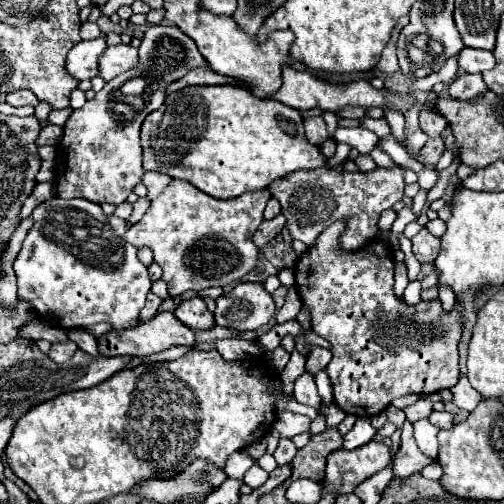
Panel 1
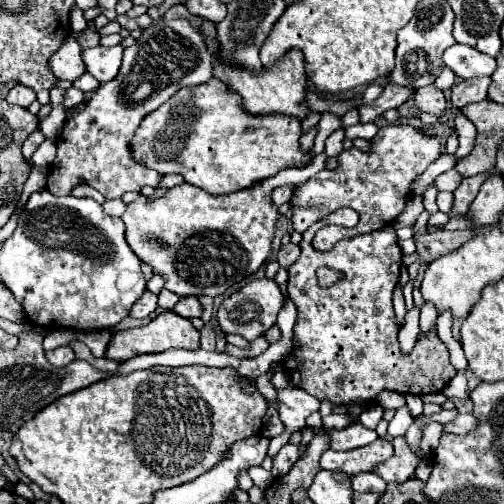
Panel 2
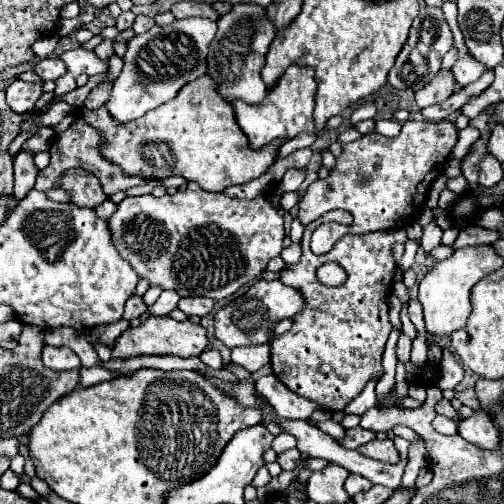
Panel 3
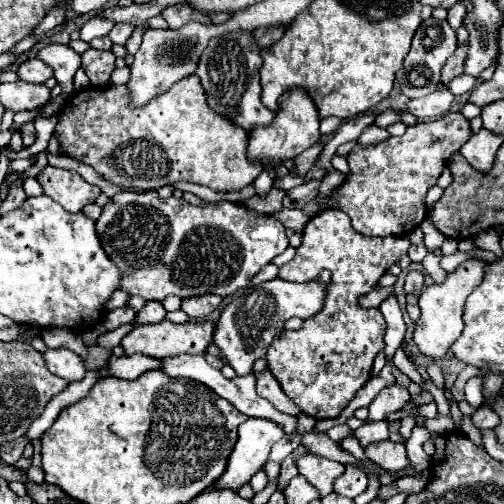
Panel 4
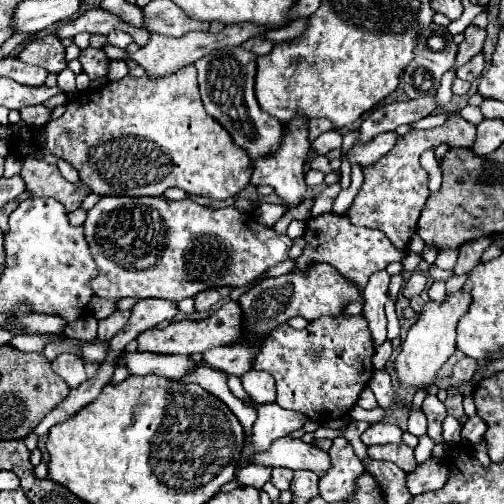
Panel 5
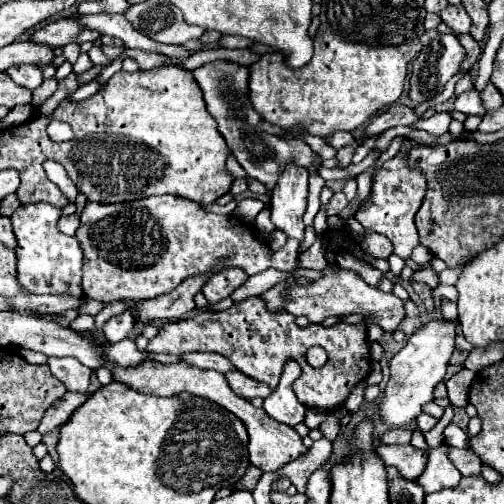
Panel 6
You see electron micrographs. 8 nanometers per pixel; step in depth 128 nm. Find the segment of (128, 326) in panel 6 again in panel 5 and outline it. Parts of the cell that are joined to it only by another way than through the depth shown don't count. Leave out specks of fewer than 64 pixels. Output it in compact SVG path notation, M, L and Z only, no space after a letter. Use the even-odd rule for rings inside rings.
M116 310L114 314L110 314L108 318L100 320L98 322L98 338L100 340L112 340L114 334L124 328L124 324L128 322L128 316L130 312L122 312L122 310Z

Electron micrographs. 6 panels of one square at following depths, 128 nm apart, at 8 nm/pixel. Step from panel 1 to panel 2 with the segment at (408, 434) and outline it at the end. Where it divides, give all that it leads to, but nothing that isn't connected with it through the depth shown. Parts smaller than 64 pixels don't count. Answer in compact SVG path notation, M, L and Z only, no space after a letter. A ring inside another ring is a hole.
M405 394L406 404L413 417L419 416L423 412L423 401L420 396L414 394ZM400 436L400 438L394 438L394 456L382 464L376 464L374 472L386 484L390 484L390 482L402 484L414 474L416 466L418 466L418 458L414 456L414 452L406 444L406 440Z

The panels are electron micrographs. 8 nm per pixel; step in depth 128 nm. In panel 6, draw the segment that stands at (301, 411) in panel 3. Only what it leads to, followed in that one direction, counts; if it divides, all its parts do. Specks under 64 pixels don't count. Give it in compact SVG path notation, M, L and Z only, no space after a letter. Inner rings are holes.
M230 370L230 372L226 372L224 376L226 376L230 388L232 388L238 396L242 396L242 398L246 398L246 400L252 400L252 398L256 398L256 396L266 398L266 396L272 392L268 384L256 382L256 380L252 380L252 378L244 376L244 374L238 372L238 370Z

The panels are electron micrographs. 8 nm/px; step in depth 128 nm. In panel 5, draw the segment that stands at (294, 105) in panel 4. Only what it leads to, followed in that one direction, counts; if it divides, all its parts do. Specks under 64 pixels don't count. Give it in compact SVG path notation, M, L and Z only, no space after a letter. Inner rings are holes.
M292 120L288 122L288 130L282 136L284 144L280 146L280 152L276 152L276 156L272 156L272 160L260 160L260 164L254 164L254 172L250 182L253 185L268 185L274 188L276 196L284 202L286 210L294 210L306 194L306 182L304 182L304 160L306 160L306 152L310 148L308 142L308 130L306 130L306 120Z

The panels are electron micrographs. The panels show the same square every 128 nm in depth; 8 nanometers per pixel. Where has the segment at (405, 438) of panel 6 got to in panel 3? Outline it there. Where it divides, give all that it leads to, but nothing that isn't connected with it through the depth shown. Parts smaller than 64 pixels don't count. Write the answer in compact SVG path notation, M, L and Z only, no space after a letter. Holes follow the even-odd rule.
M356 426L356 428L346 430L346 438L340 444L346 446L346 448L350 448L350 450L358 450L362 444L368 444L372 440L376 440L376 434L372 430Z

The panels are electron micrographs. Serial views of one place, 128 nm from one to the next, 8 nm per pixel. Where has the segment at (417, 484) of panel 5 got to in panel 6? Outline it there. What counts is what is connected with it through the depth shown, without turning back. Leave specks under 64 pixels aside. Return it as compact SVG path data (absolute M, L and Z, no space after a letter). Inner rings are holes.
M442 442L440 446L436 446L428 452L428 466L426 466L424 474L416 480L418 484L424 486L424 490L428 494L440 492L444 488L456 488L462 478L458 468L448 458L448 450L450 450L450 446L446 442Z

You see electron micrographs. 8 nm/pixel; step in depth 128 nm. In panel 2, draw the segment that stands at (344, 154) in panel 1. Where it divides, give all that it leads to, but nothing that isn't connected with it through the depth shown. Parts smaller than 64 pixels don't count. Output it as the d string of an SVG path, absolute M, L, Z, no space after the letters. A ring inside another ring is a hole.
M320 154L316 160L306 164L304 168L286 168L278 172L272 178L262 180L260 184L254 184L248 190L238 190L224 196L212 196L196 186L180 184L170 188L164 196L148 200L144 194L140 194L134 202L126 206L126 212L122 214L122 220L126 224L126 242L130 250L156 274L160 274L166 282L166 290L178 294L178 296L220 296L230 286L246 280L252 276L272 254L272 240L276 232L276 222L280 218L278 208L272 204L270 188L280 184L300 184L312 176L316 176L326 164L326 156Z

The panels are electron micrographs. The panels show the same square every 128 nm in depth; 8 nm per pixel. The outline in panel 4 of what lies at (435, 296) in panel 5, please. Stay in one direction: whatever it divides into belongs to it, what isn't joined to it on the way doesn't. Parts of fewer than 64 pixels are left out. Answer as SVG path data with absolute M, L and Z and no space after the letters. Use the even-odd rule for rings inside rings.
M436 250L436 252L428 252L426 258L422 260L424 270L430 274L430 278L432 278L436 284L442 284L442 282L446 280L446 276L448 276L448 272L442 270L442 266L440 266L440 258L442 258L442 252Z

